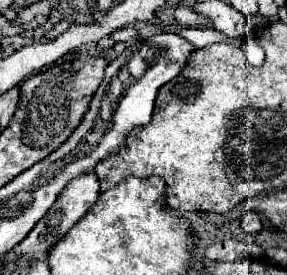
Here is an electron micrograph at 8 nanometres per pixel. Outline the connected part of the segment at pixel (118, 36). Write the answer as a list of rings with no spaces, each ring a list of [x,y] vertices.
[[[120,28],[120,30],[112,32],[112,38],[116,42],[126,42],[126,40],[132,40],[132,38],[140,38],[140,32],[136,28]]]

